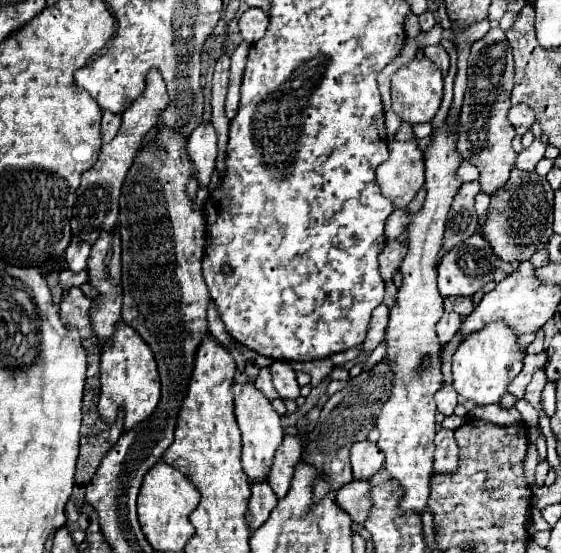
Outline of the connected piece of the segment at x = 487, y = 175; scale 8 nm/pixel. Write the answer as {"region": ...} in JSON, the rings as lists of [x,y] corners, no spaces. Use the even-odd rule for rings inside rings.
{"region":[[[500,27],[490,29],[484,39],[476,41],[468,59],[468,89],[464,93],[464,105],[460,113],[460,129],[458,129],[458,153],[464,161],[472,163],[480,171],[480,185],[484,193],[492,193],[510,177],[510,169],[514,165],[516,153],[510,145],[514,139],[514,127],[508,123],[506,115],[510,105],[510,91],[514,79],[514,63],[512,63],[512,47]]]}

